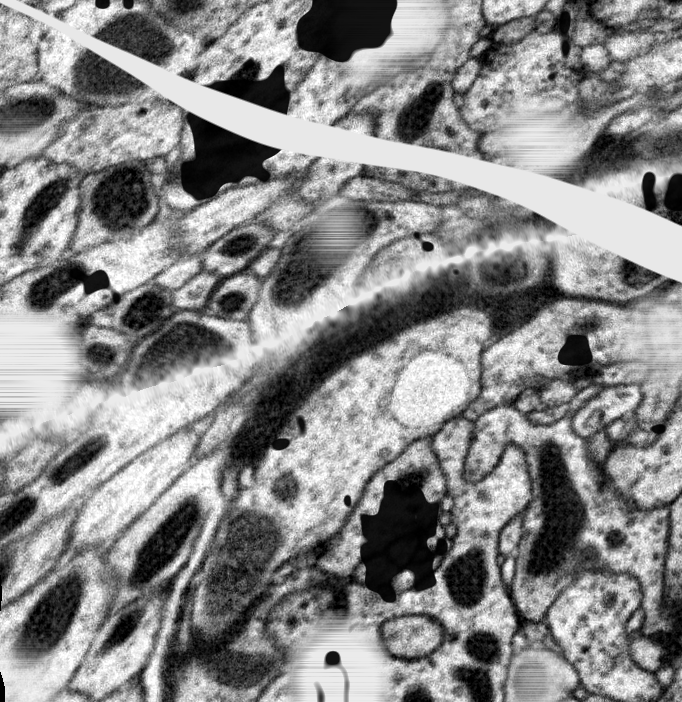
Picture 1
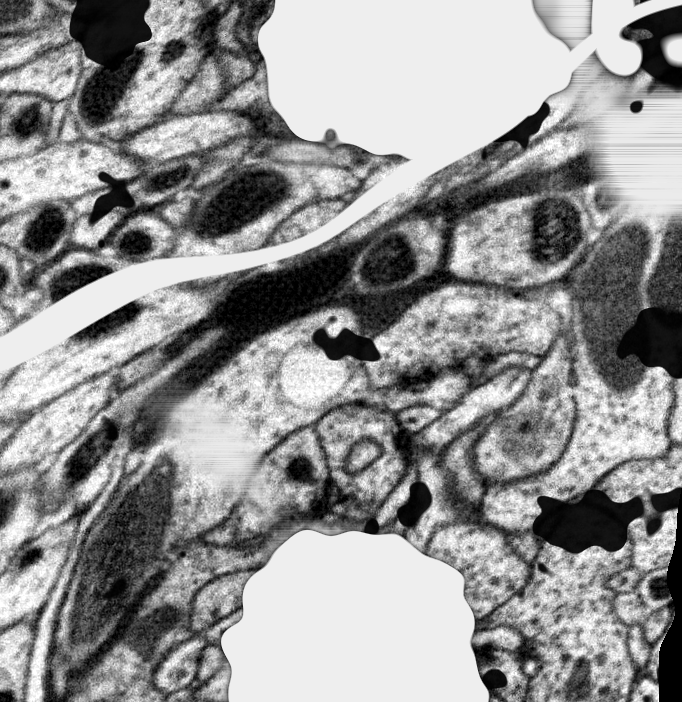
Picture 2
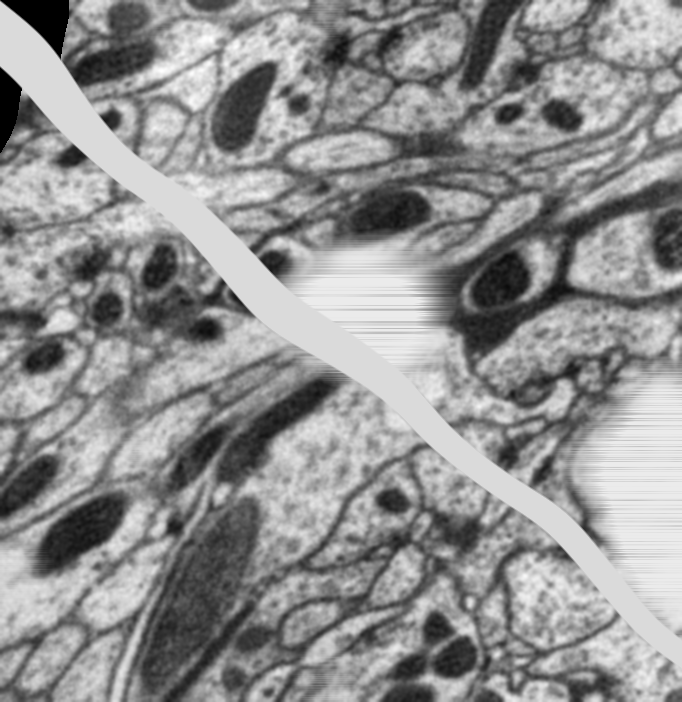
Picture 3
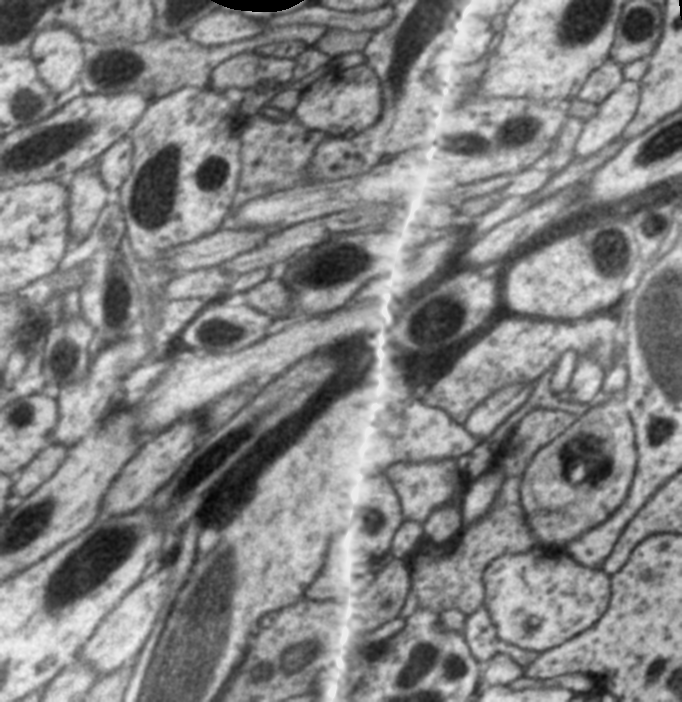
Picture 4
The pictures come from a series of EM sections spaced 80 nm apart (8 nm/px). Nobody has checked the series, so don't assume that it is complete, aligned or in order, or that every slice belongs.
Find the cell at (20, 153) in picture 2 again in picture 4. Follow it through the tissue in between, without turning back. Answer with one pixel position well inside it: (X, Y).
(90, 195)

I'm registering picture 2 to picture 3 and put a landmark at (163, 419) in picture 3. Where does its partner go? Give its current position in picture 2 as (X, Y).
(73, 395)

